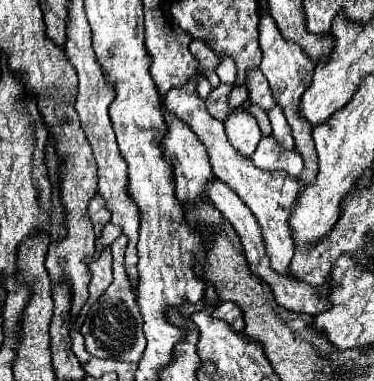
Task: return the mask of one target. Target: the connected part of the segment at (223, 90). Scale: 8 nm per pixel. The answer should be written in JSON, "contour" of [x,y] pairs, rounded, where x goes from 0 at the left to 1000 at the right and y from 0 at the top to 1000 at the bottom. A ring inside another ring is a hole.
{"contour":[[[586,223],[580,234],[570,234],[559,244],[559,255],[548,260],[548,276],[553,276],[553,297],[559,302],[575,302],[580,312],[602,312],[607,307],[607,297],[612,297],[607,260],[612,260],[618,234],[623,234],[623,223]]]}

